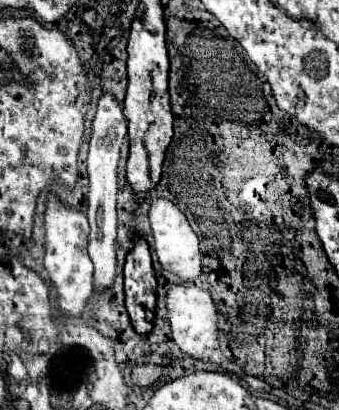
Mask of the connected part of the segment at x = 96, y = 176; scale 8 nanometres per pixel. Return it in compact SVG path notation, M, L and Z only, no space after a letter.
M107 93L101 97L97 105L97 113L93 119L93 135L89 141L89 197L87 197L87 219L89 219L89 257L95 265L93 273L93 291L103 293L111 289L115 283L115 235L117 235L117 211L115 211L115 195L117 195L117 161L119 147L127 137L127 123L123 115L123 107Z

